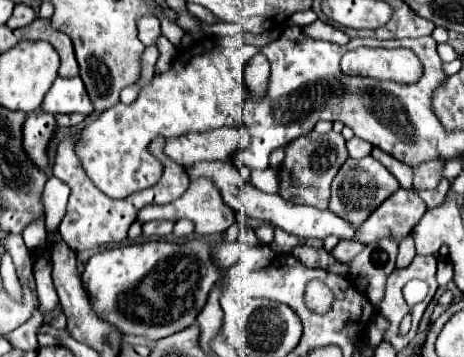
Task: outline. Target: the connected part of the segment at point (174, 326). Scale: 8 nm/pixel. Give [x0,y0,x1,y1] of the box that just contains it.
[82,239,220,341]

